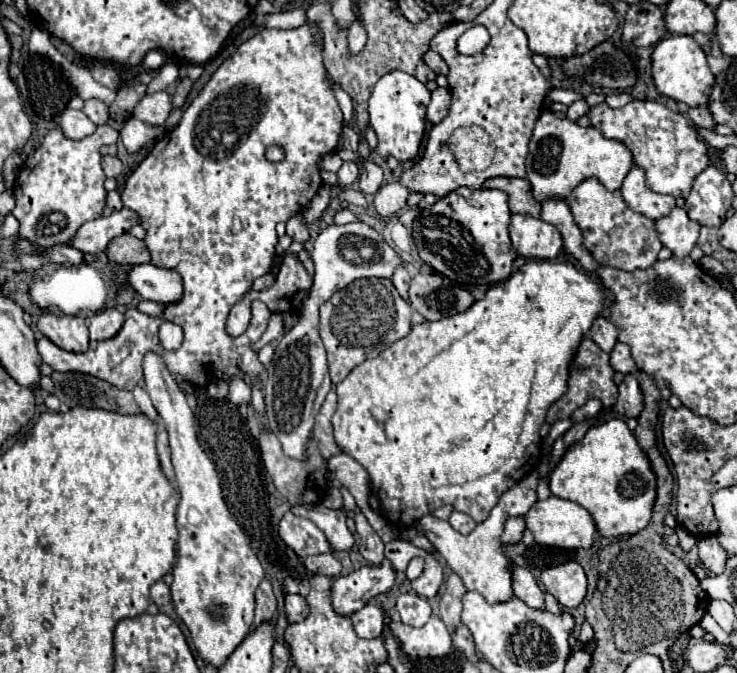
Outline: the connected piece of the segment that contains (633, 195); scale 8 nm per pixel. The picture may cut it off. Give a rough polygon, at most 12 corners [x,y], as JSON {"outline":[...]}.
{"outline":[[633,166],[621,186],[625,204],[651,218],[675,208],[675,198],[645,184]]}

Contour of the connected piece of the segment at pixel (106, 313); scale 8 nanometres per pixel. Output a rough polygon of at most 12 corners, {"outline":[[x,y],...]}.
{"outline":[[117,308],[89,318],[91,340],[117,336],[125,318]]}

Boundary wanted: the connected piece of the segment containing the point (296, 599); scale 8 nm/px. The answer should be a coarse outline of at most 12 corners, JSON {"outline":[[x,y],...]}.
{"outline":[[287,594],[289,622],[303,622],[309,606],[303,596]]}

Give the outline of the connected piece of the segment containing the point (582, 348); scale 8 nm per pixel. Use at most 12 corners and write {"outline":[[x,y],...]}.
{"outline":[[591,338],[569,368],[569,390],[547,422],[571,418],[589,398],[613,406],[615,370]]}

